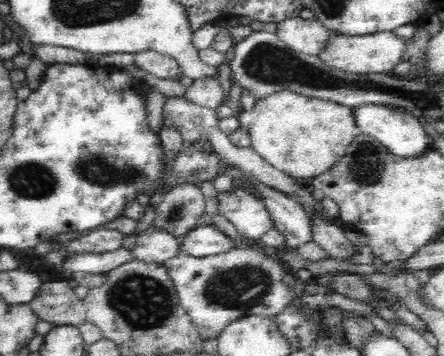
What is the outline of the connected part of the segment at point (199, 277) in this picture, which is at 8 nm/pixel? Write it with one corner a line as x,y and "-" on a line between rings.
257,247
231,248
227,253
213,254
207,257
191,257
189,254
177,254
175,257
164,261
163,265
168,270
169,277
173,280
179,295
179,302
197,326
200,336
206,339
215,339
221,335
226,325
245,316
263,316
275,319
277,315
291,308
291,301
295,293
291,287
283,283
283,269
279,259
263,253

